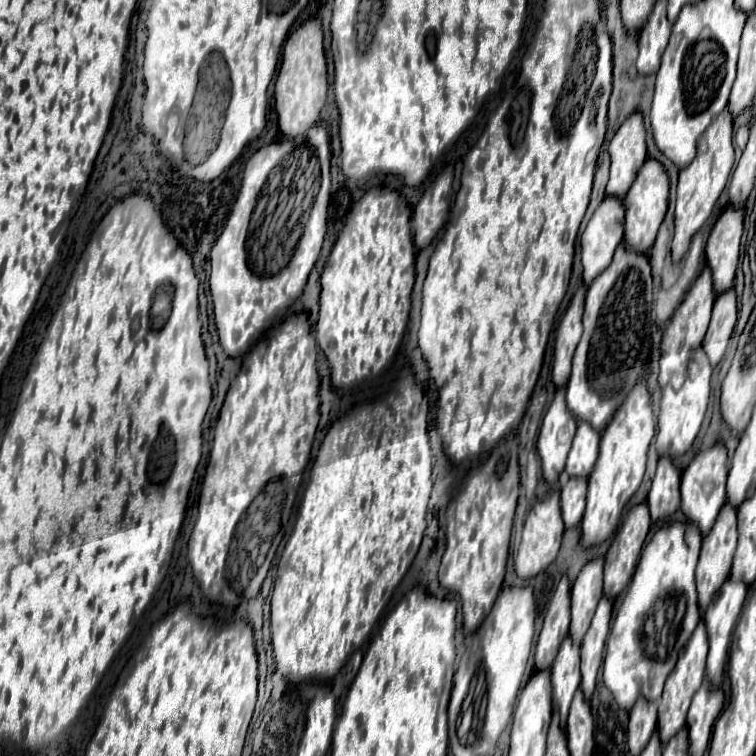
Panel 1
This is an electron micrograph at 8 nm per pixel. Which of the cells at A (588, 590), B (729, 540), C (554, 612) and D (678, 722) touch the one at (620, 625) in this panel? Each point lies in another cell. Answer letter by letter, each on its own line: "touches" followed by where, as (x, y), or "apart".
A: apart
B: touches (694, 577)
C: apart
D: touches (676, 661)

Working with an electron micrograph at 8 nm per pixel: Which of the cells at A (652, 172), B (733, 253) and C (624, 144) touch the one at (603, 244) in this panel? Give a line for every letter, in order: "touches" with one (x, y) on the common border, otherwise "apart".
A: touches (624, 219)
B: apart
C: touches (614, 197)

